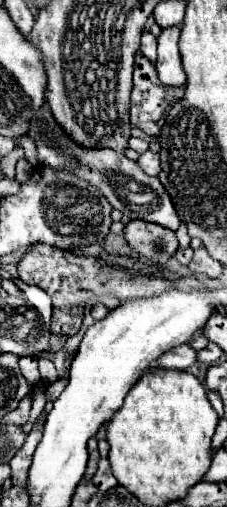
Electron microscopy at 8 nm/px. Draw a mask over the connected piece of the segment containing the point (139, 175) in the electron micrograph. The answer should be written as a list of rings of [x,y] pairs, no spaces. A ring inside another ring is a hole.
[[[42,106],[38,116],[32,118],[30,122],[30,132],[28,136],[36,142],[38,154],[40,154],[40,164],[50,166],[50,168],[64,168],[64,170],[74,170],[74,174],[78,178],[88,180],[90,184],[94,184],[96,188],[100,188],[106,196],[106,200],[120,210],[122,214],[130,216],[130,218],[140,218],[146,222],[154,222],[160,224],[164,228],[170,230],[178,230],[178,226],[182,224],[178,220],[176,208],[168,196],[168,192],[162,188],[158,178],[146,176],[146,172],[142,172],[142,168],[138,166],[138,162],[128,160],[124,154],[114,152],[114,150],[88,150],[78,146],[74,140],[70,140],[64,130],[56,124],[56,120],[52,118],[52,112],[48,106]]]

